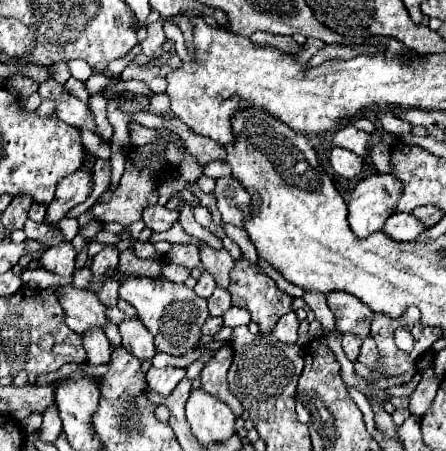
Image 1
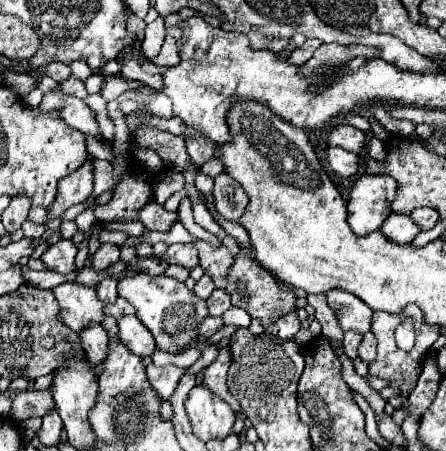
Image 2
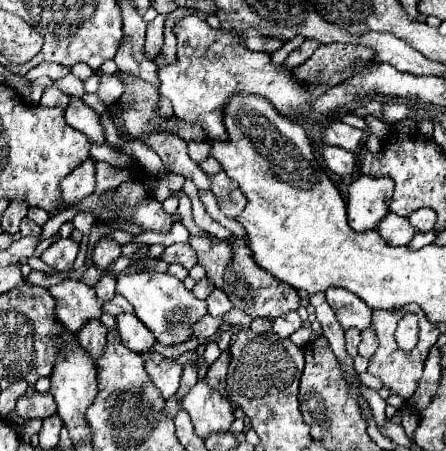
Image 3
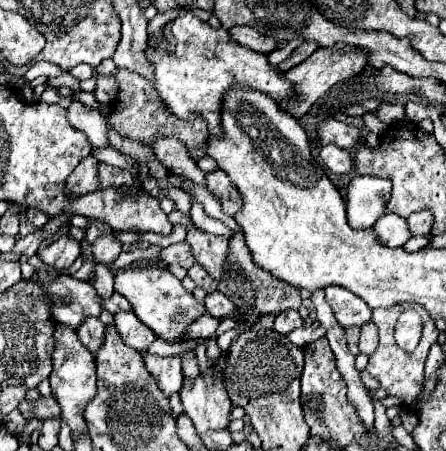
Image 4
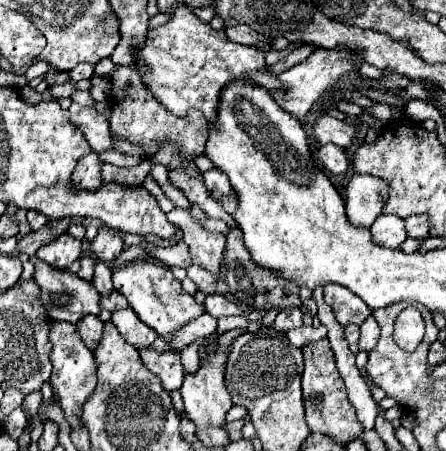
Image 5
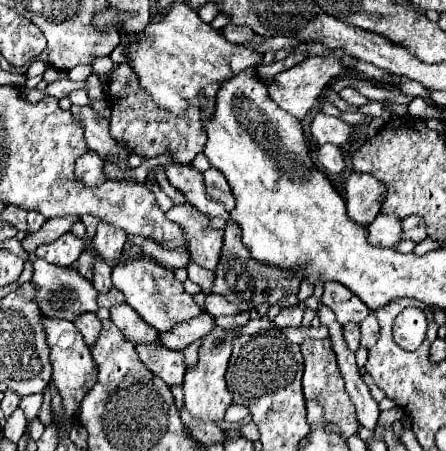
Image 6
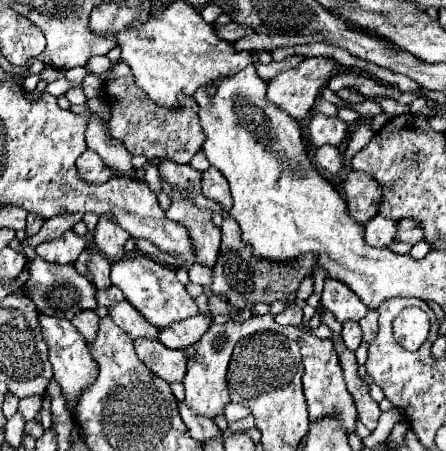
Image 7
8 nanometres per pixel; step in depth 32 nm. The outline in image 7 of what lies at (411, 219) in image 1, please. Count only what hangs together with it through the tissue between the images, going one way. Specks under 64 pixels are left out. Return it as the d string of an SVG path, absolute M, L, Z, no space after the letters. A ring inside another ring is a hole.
M374 216L368 224L364 224L366 230L366 242L370 246L388 246L394 242L396 232L398 232L398 222L384 218L384 216Z

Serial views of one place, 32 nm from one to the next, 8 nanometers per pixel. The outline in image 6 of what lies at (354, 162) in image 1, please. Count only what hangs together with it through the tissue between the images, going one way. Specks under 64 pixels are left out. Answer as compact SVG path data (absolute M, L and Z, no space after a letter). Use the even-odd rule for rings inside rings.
M324 144L320 146L318 150L318 160L320 164L332 172L332 174L338 174L346 168L346 160L344 160L344 150L338 148L338 146L332 146L332 144Z

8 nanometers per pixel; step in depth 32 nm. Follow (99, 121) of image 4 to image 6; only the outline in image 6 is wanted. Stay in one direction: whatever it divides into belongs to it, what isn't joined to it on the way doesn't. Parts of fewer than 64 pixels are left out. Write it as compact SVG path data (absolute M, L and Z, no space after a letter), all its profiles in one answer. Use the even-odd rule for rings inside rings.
M72 104L70 112L76 120L82 122L84 132L86 132L86 142L88 142L90 150L98 152L100 156L118 156L120 160L124 160L128 156L128 152L110 136L106 118L98 116L90 106Z

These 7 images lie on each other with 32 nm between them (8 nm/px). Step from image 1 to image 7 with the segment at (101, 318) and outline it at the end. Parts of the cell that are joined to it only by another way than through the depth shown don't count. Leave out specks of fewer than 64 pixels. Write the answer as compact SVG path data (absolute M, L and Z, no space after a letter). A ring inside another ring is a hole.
M38 256L28 262L30 278L28 278L28 288L32 292L32 300L40 314L46 316L56 316L56 318L68 318L72 320L78 312L82 310L96 310L96 288L94 284L76 272L72 264L50 264L46 260L40 260Z

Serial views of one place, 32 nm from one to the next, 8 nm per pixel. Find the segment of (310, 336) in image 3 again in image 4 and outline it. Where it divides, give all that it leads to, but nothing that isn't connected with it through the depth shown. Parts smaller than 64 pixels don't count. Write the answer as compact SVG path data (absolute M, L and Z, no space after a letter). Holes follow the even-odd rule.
M302 326L293 330L288 334L289 340L300 348L304 347L304 344L309 344L318 340L318 338L325 336L326 330L321 326L312 329L312 326Z

